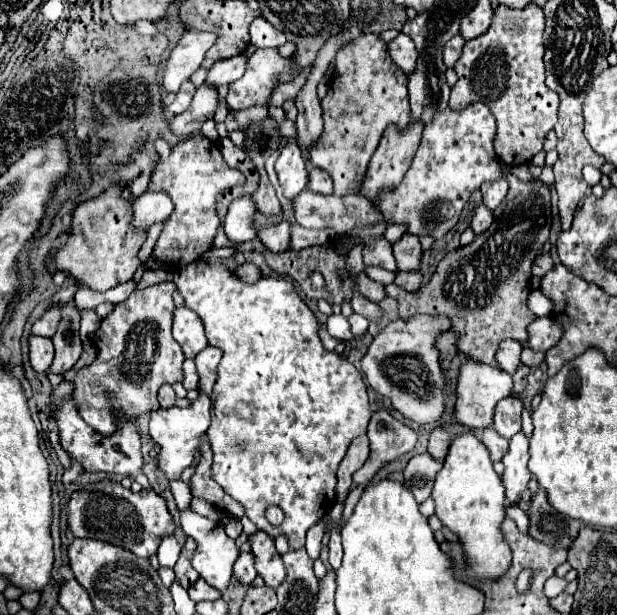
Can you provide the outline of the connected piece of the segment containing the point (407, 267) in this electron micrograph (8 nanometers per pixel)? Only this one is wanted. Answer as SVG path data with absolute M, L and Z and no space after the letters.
M404 234L398 242L394 242L394 258L398 262L398 270L402 270L402 272L420 270L422 248L420 248L418 236Z

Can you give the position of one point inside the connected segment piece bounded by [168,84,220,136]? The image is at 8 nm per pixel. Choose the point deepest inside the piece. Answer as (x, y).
(206, 101)

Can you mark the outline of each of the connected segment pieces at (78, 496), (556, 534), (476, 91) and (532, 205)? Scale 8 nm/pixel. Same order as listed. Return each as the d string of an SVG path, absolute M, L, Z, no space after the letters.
M100 480L92 486L80 486L68 502L68 528L74 538L102 540L124 550L130 550L138 558L150 560L162 542L164 534L174 534L176 526L168 512L166 500L154 490L140 490L134 494L114 480Z
M538 488L530 502L530 536L544 542L544 544L556 544L564 550L570 548L570 544L576 540L580 528L584 526L580 520L562 516L558 510L554 510L546 498L546 492Z
M528 4L522 10L498 6L492 26L484 36L466 42L454 70L458 82L452 86L450 110L464 110L474 102L490 108L498 122L496 154L506 166L522 166L542 150L546 134L558 120L558 94L544 84L544 12L538 4Z
M506 168L506 180L510 184L508 196L494 210L494 222L482 236L476 236L470 246L448 252L422 292L412 294L396 284L388 284L386 292L398 302L402 320L414 314L446 314L452 320L452 330L462 334L458 350L466 358L500 368L496 362L500 342L516 338L523 346L521 362L536 368L542 364L545 353L527 347L527 327L536 316L526 308L526 298L530 294L530 266L536 252L548 240L552 224L550 186L542 182L522 182L510 168Z

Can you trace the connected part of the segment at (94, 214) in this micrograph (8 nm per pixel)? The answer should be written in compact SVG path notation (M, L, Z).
M112 186L98 198L80 204L72 212L72 238L64 242L54 254L58 270L66 270L78 284L86 284L94 290L108 290L120 282L130 280L140 266L138 250L146 240L146 234L138 234L130 228L130 202L132 198L122 198L122 188Z

